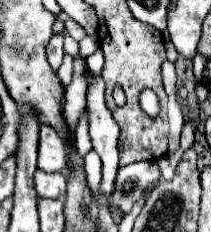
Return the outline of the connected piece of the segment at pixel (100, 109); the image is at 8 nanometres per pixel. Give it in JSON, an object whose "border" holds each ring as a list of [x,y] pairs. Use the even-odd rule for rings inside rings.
{"border":[[[88,74],[88,121],[93,149],[102,158],[102,184],[100,190],[106,198],[112,198],[118,176],[118,134],[120,128],[112,118],[104,102],[104,80],[92,80]]]}

